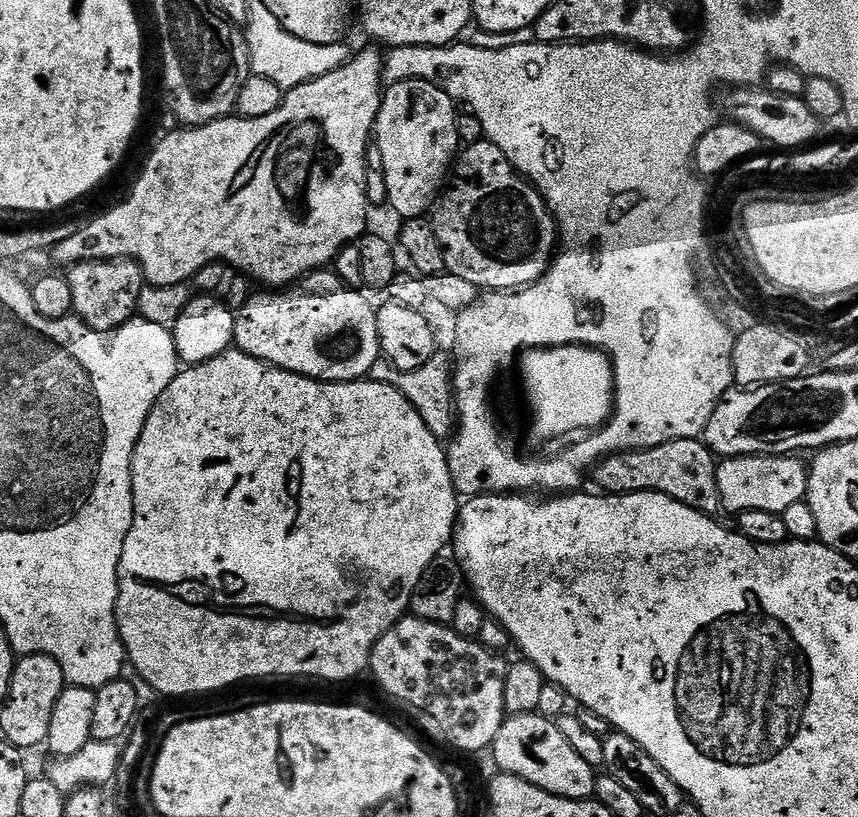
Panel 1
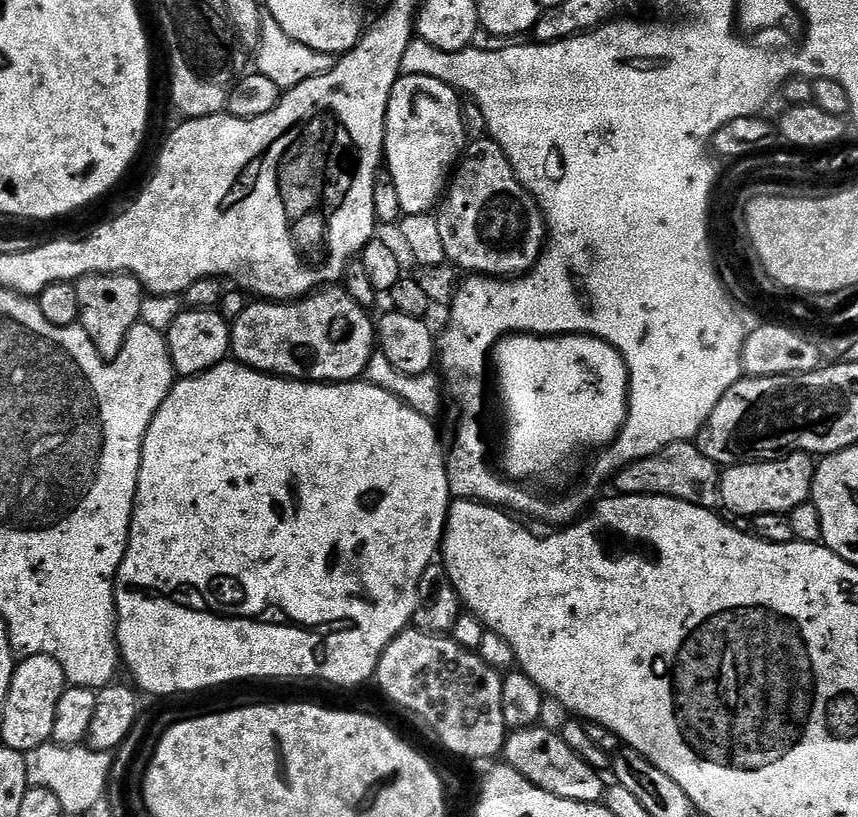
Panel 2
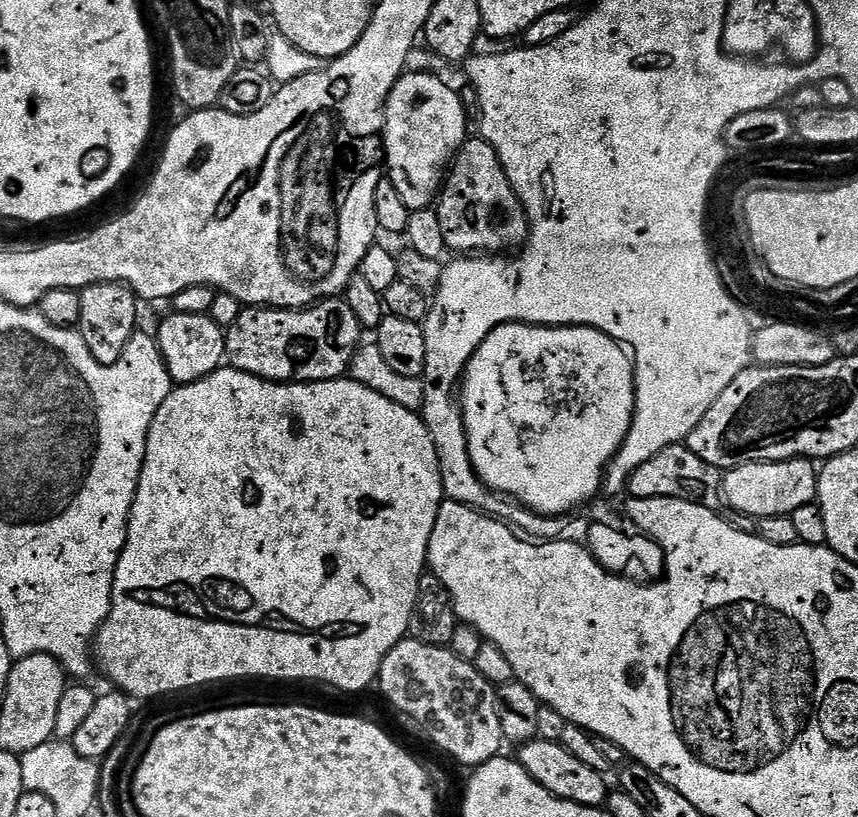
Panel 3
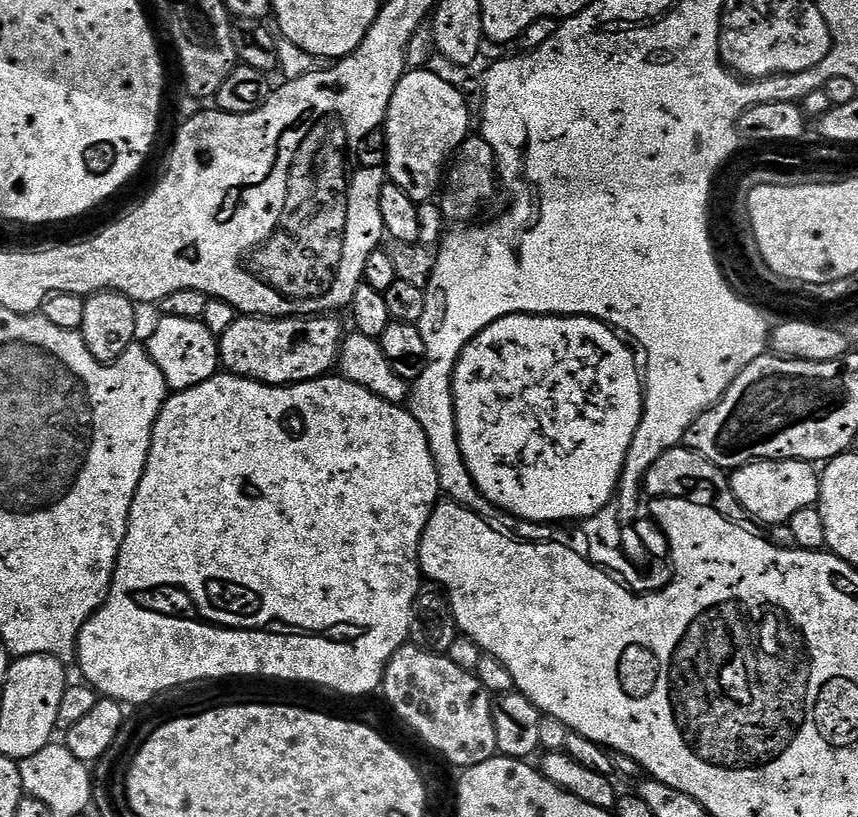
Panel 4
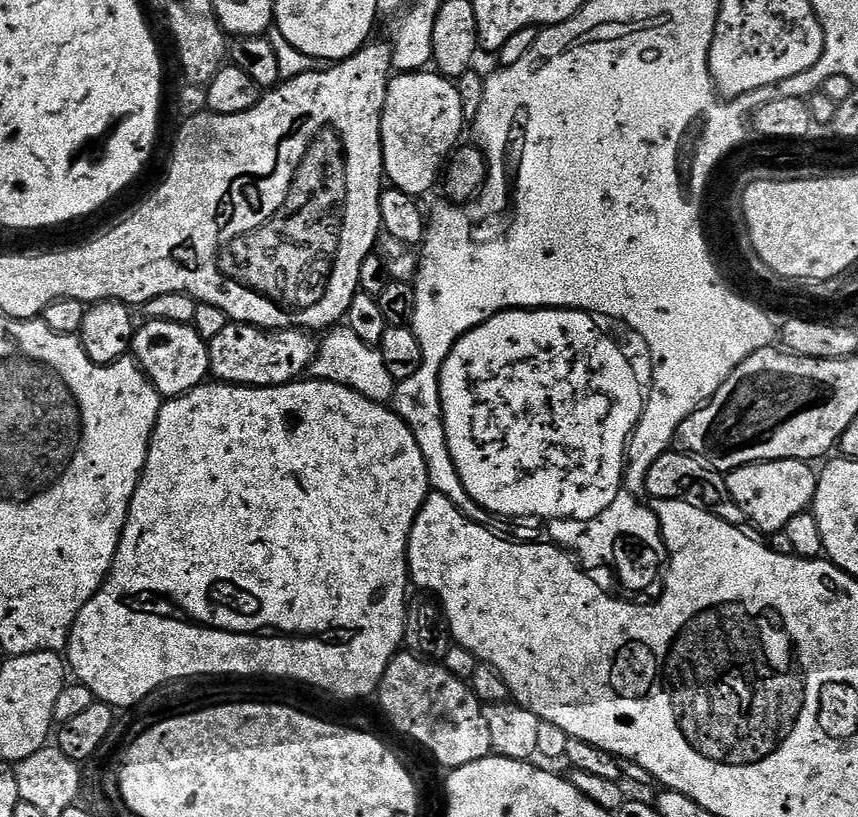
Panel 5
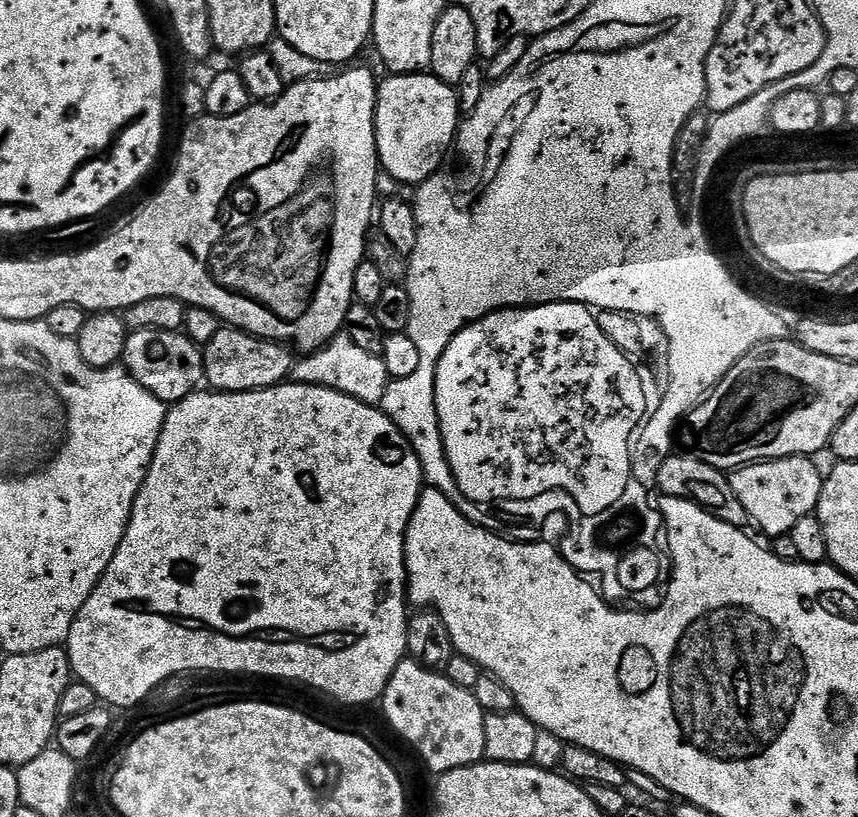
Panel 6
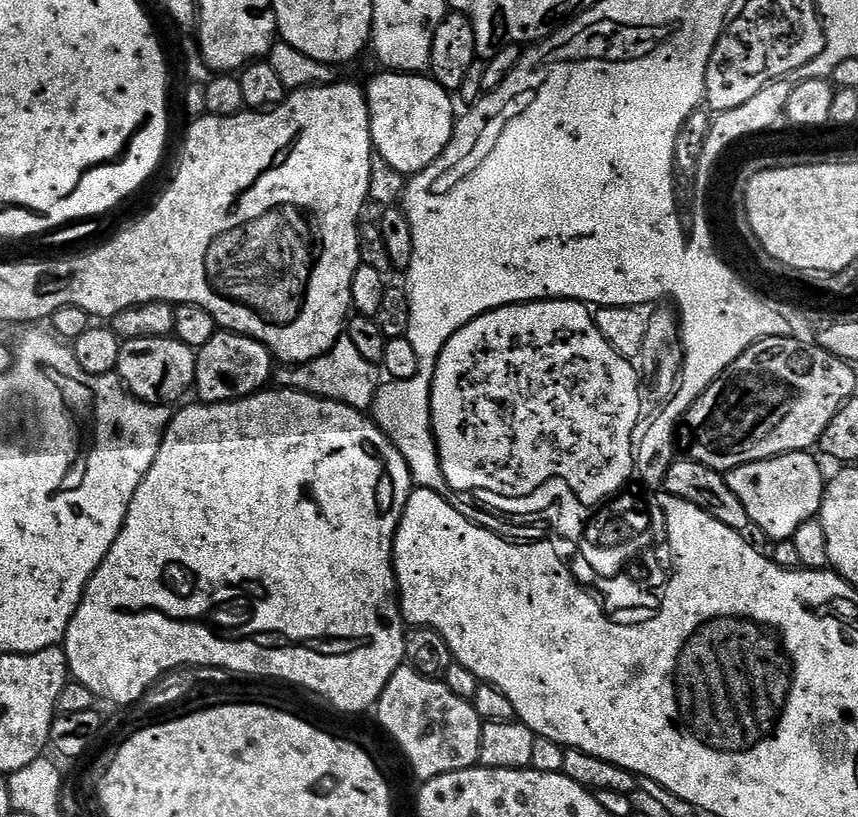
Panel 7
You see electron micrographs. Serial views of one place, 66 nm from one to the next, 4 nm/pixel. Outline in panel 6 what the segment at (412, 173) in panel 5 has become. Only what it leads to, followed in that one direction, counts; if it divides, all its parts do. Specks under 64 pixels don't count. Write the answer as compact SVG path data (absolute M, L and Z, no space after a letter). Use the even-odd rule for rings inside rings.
M392 74L387 78L389 80L379 81L376 90L376 152L380 156L380 167L387 175L389 172L398 183L418 186L441 171L440 163L443 162L448 147L451 149L455 145L462 123L457 89L451 84L443 84L437 76L431 74Z

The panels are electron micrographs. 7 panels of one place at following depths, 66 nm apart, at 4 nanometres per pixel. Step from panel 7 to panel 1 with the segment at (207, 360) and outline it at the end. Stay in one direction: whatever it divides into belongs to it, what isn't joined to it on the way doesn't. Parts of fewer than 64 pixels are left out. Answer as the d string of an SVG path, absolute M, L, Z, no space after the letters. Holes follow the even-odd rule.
M321 270L312 272L304 277L303 280L285 287L283 290L260 290L252 295L246 302L246 306L242 306L236 312L236 338L235 347L239 351L245 352L247 356L253 356L259 360L265 360L267 364L271 364L274 368L281 368L287 372L293 372L299 376L308 376L312 380L322 380L330 384L344 384L348 380L362 380L371 373L374 362L382 359L380 350L380 339L378 338L378 322L376 321L376 308L363 295L363 291L355 288L349 288L347 284L340 281L339 276L332 270Z

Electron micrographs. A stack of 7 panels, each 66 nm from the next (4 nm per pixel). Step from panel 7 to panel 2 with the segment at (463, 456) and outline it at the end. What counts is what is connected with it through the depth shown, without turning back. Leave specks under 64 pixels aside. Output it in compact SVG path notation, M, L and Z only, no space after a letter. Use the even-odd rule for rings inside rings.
M509 334L496 343L494 349L494 372L500 383L500 396L504 399L504 424L508 432L508 472L516 472L516 476L548 473L559 460L564 460L572 448L580 448L580 444L600 444L600 440L608 440L616 428L620 428L620 420L624 420L624 408L630 403L628 399L628 367L616 360L616 348L604 348L604 344L596 344L596 340L564 340L561 336L533 336L531 334Z

